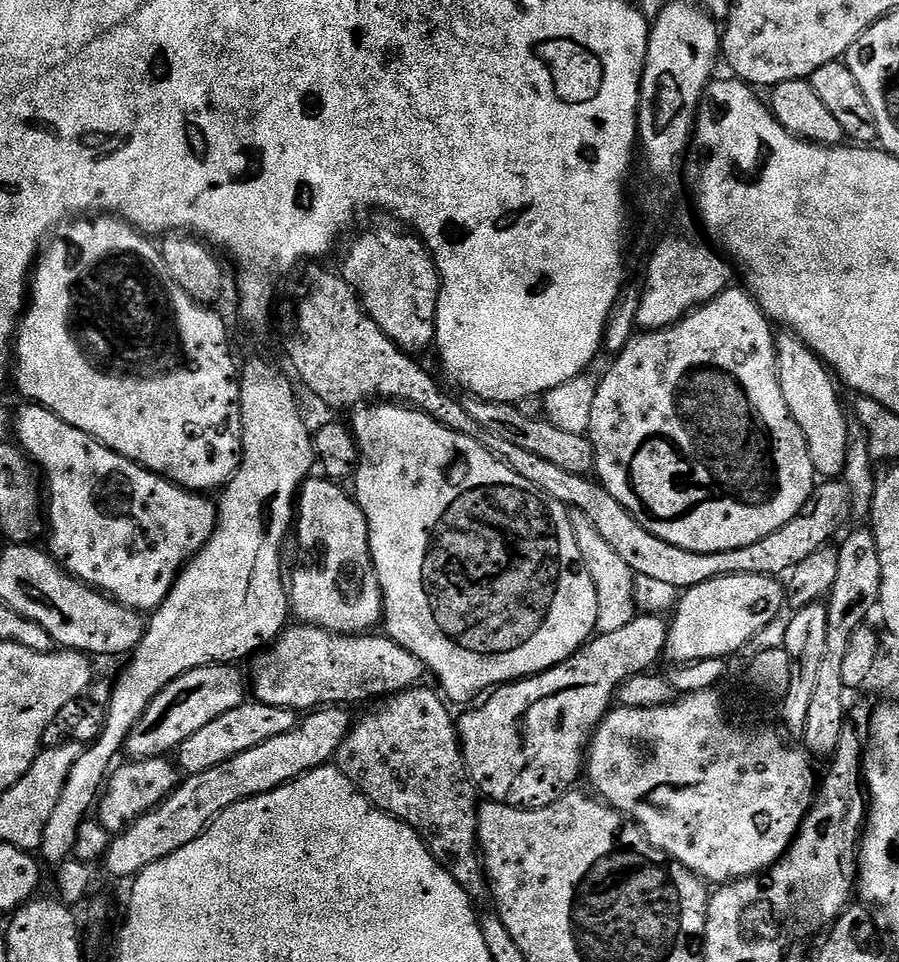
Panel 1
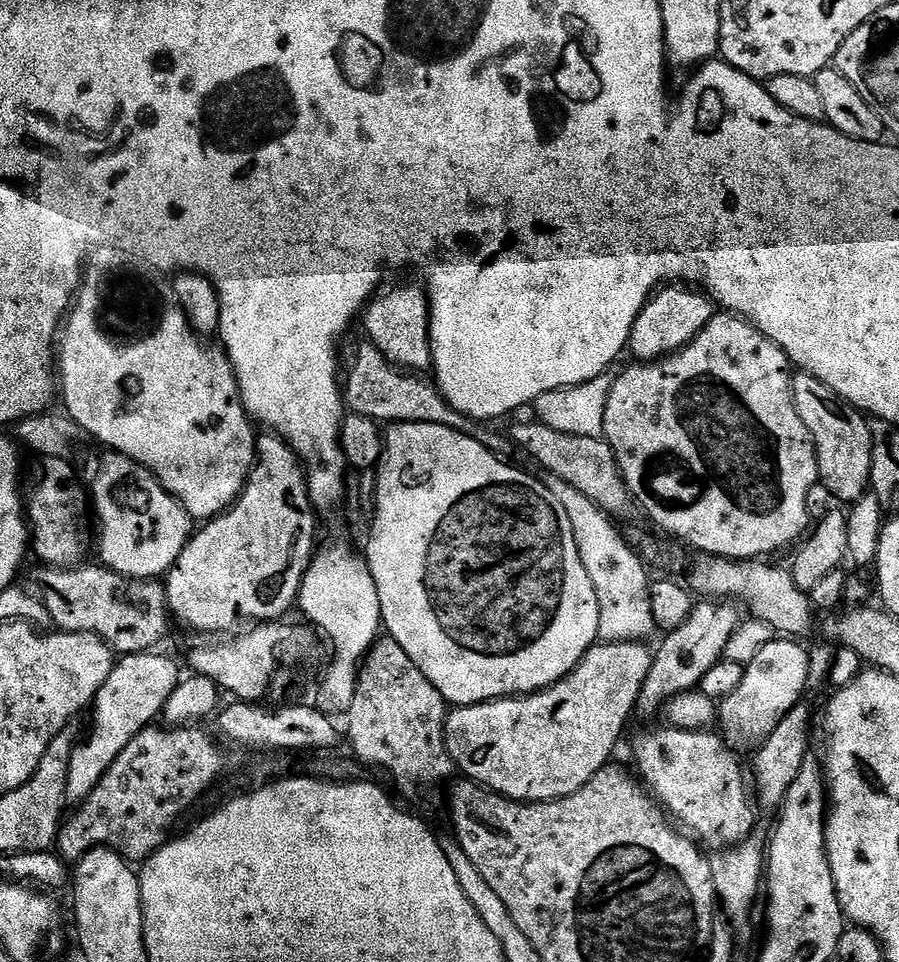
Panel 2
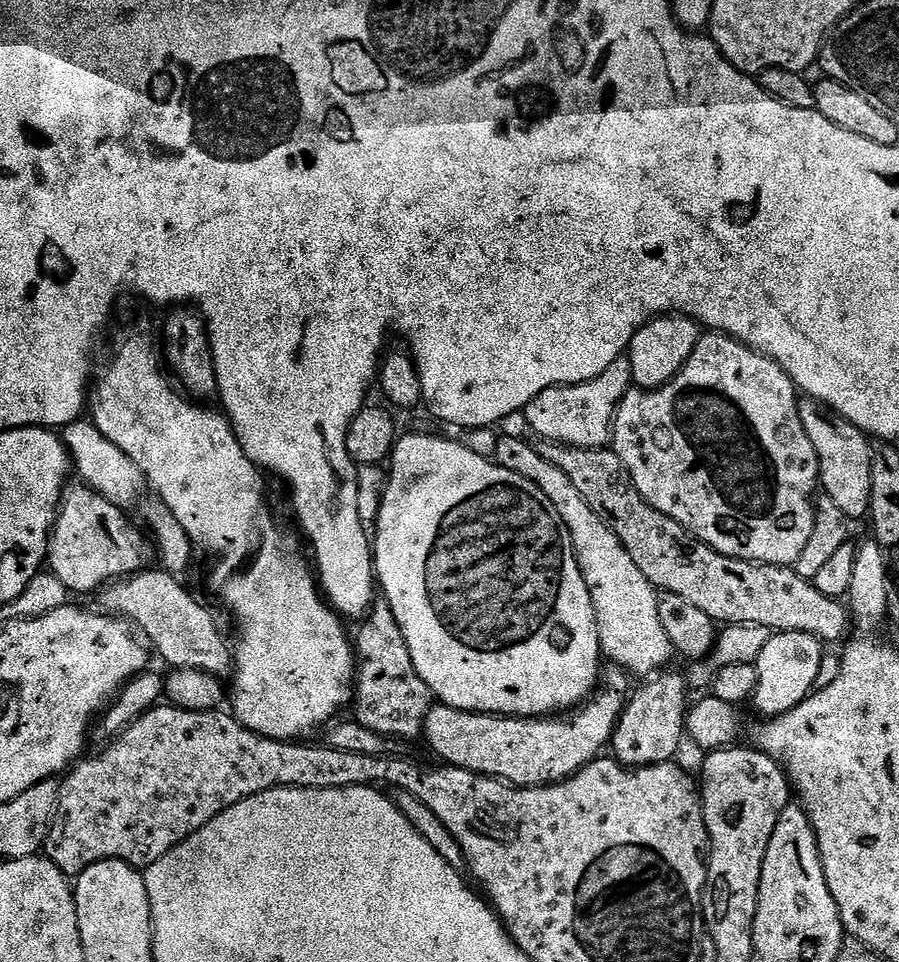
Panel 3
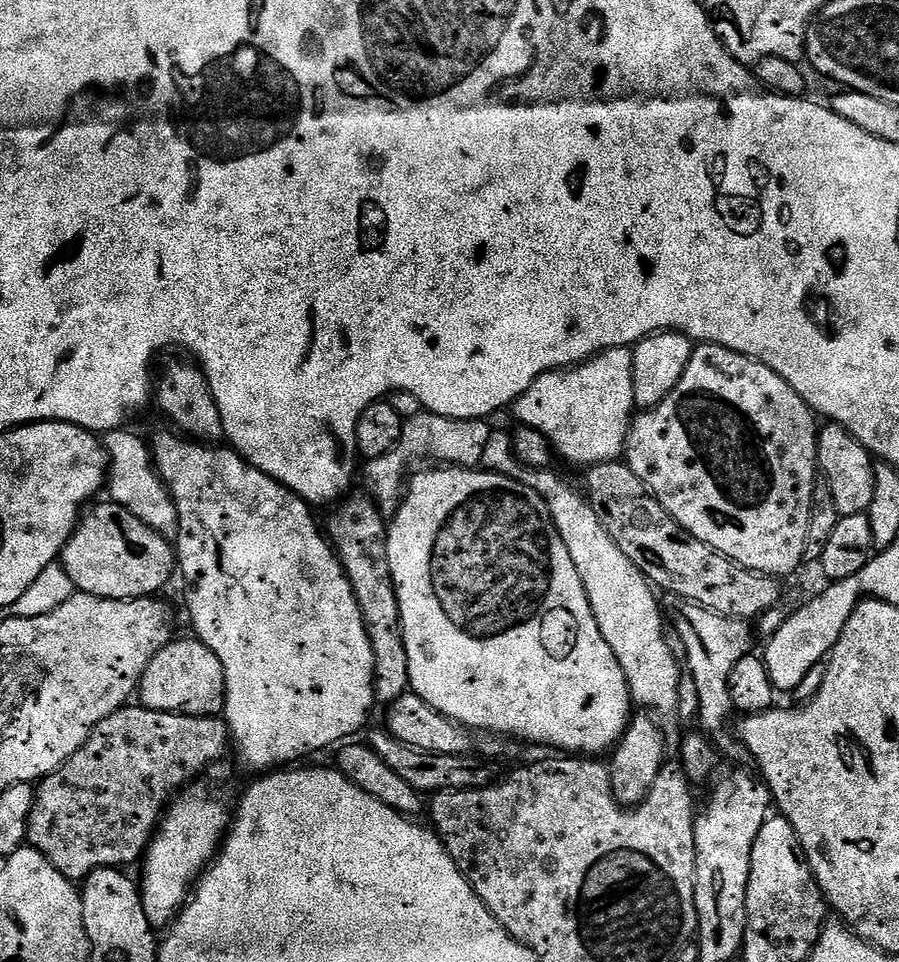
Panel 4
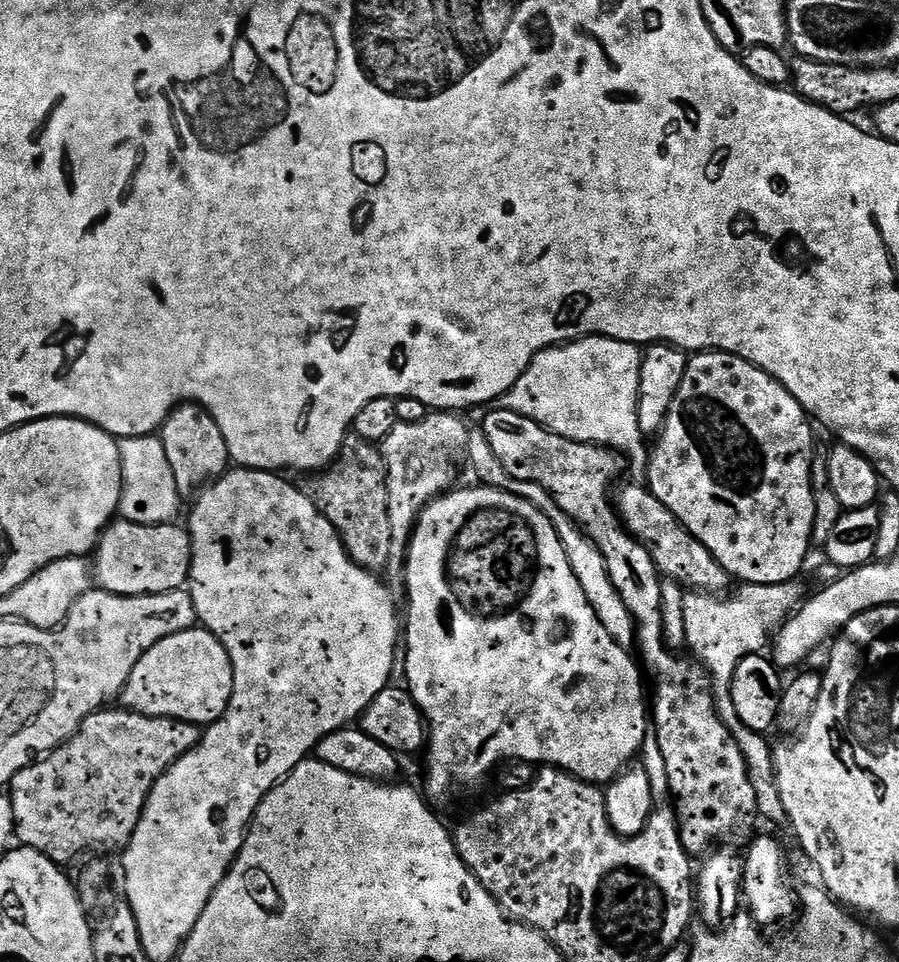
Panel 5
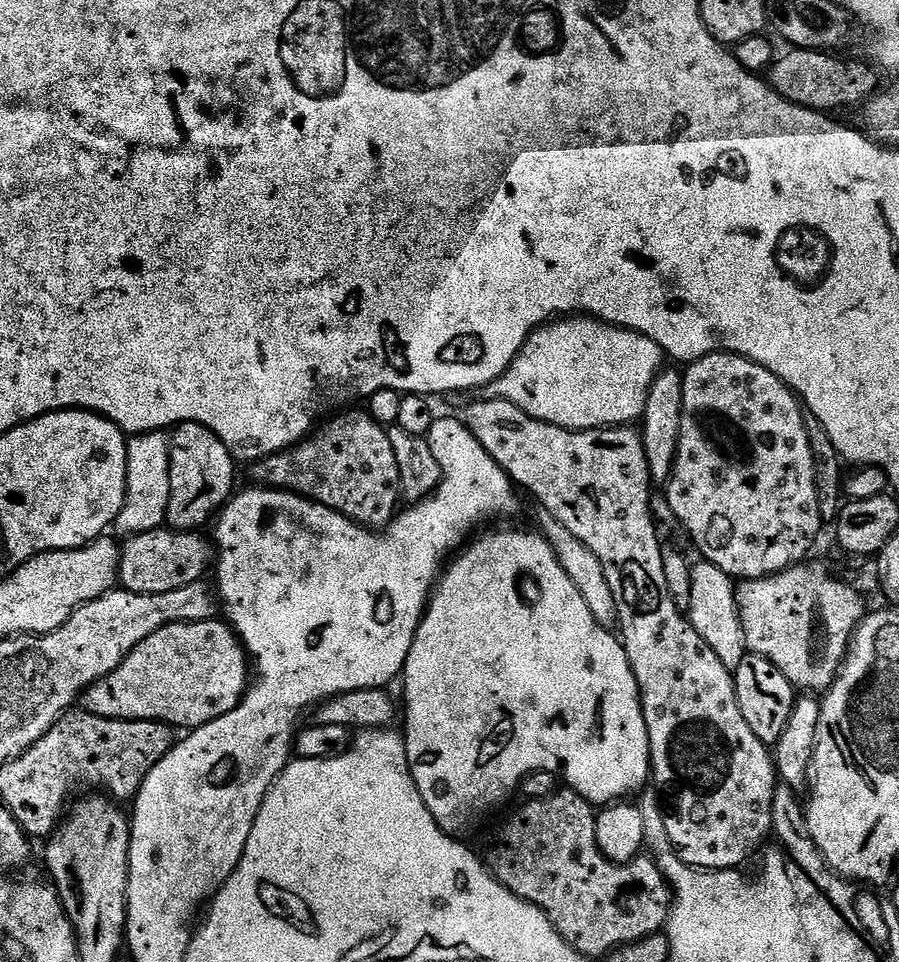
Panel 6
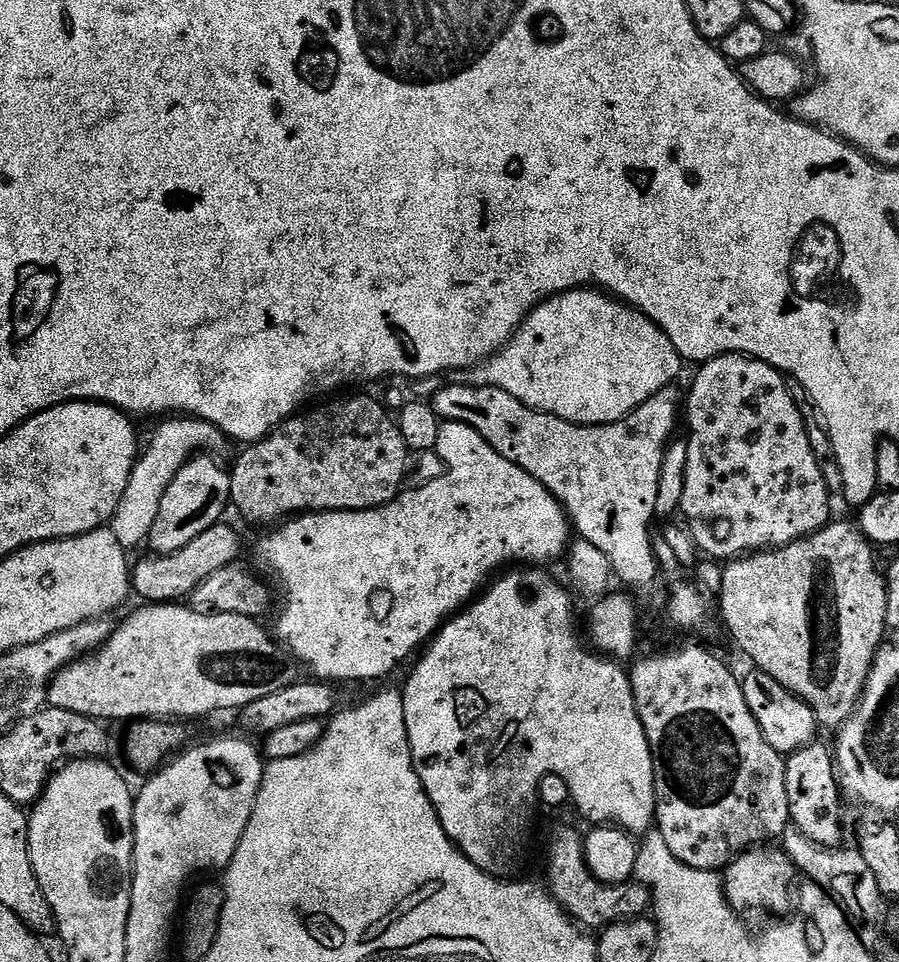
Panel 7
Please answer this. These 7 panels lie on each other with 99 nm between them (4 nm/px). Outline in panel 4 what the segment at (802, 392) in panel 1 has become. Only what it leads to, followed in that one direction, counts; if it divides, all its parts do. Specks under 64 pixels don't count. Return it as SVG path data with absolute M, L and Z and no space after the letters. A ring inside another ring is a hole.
M831 422L819 429L816 438L816 462L819 475L828 483L830 503L841 516L862 516L874 502L874 474L876 464L871 452L841 426Z

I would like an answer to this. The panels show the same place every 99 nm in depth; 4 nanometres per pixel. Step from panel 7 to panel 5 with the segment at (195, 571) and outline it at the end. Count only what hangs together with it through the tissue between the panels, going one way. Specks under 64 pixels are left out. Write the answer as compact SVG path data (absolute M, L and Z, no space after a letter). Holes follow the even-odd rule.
M118 520L105 529L94 550L95 583L105 592L119 596L148 596L183 589L192 565L192 540L177 523L138 525Z

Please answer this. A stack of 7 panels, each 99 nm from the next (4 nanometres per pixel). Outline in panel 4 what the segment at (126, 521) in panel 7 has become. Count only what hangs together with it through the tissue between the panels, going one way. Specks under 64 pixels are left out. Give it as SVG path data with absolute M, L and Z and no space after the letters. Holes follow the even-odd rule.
M116 429L103 437L102 443L109 458L108 491L120 505L135 512L135 517L150 520L154 516L153 527L162 535L175 535L178 530L176 504L155 468L147 441L128 431Z

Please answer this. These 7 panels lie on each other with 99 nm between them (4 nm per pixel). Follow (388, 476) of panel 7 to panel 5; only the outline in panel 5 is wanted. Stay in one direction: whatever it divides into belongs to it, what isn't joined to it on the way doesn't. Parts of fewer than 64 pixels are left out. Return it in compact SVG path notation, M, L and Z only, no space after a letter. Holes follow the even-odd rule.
M355 434L349 435L344 441L342 450L335 460L323 470L317 470L303 481L304 492L318 506L318 510L338 530L340 541L344 543L344 549L350 554L352 560L358 562L358 566L369 570L381 570L392 560L392 540L394 534L390 530L390 494L386 490L386 462L379 447L375 443L363 440Z

